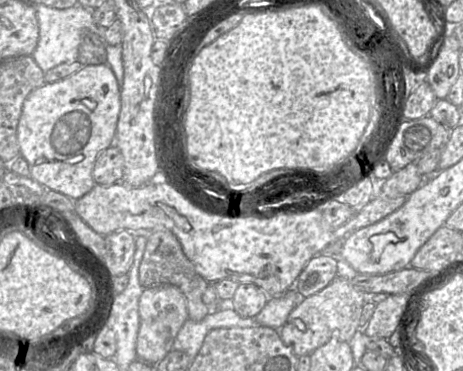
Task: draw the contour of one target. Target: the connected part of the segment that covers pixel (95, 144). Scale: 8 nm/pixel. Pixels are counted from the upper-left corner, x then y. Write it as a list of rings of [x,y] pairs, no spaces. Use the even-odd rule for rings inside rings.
[[[105,64],[98,65],[86,65],[79,71],[72,75],[58,80],[53,83],[46,83],[41,87],[34,89],[24,100],[21,116],[17,127],[17,138],[20,147],[20,155],[22,155],[28,162],[30,168],[31,177],[42,185],[48,188],[60,192],[72,199],[80,199],[95,186],[93,179],[93,167],[98,155],[108,147],[115,143],[115,134],[117,128],[117,122],[121,109],[121,92],[117,78],[111,69],[111,67]]]

